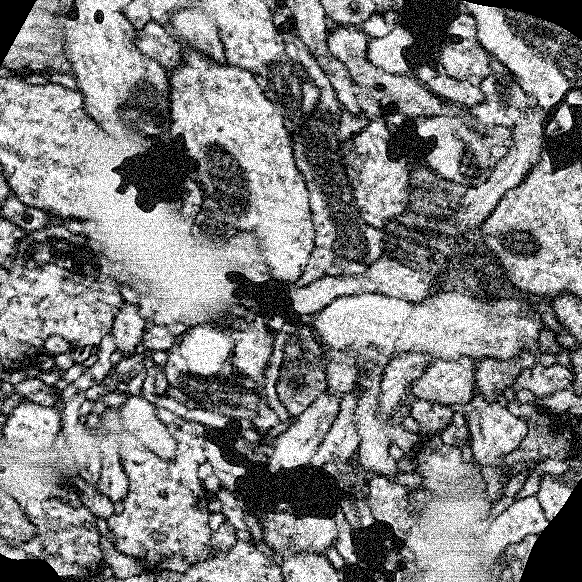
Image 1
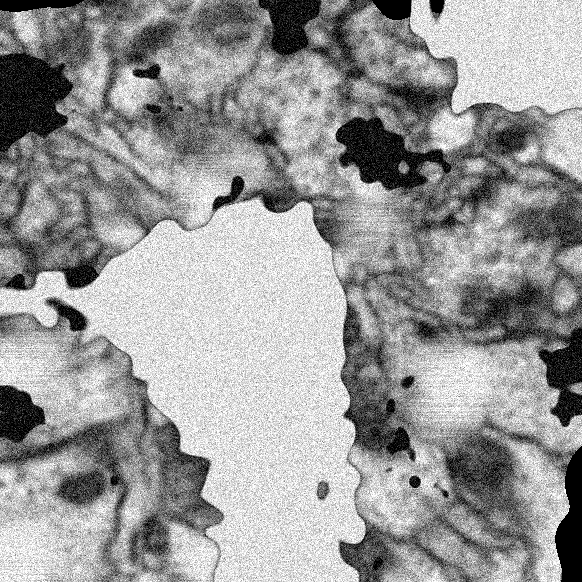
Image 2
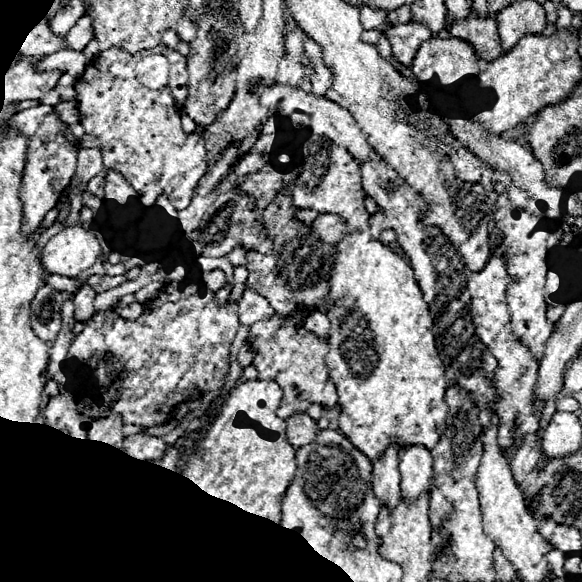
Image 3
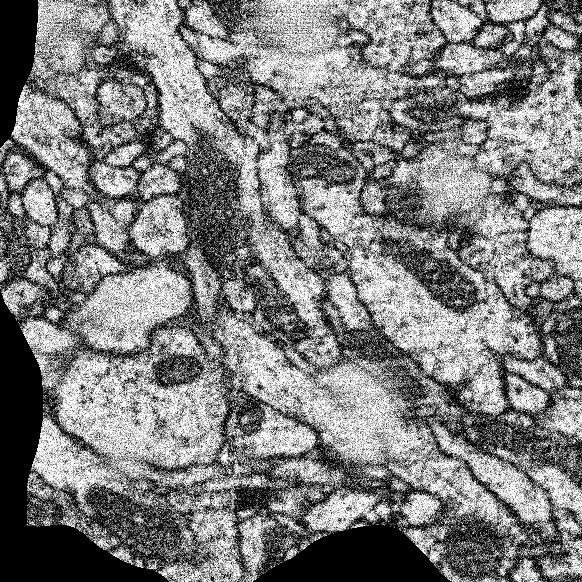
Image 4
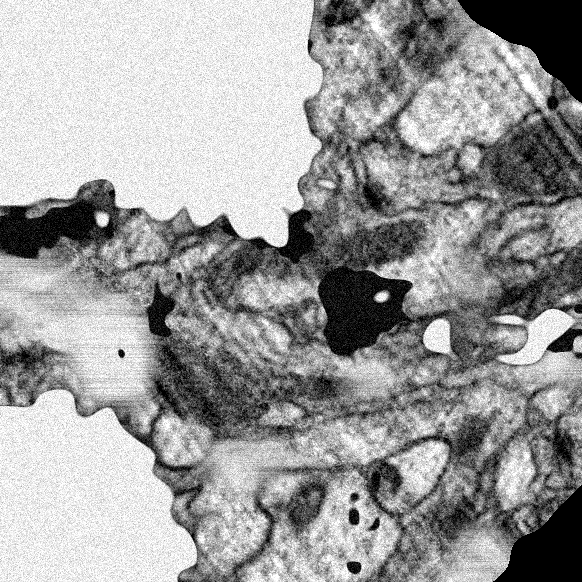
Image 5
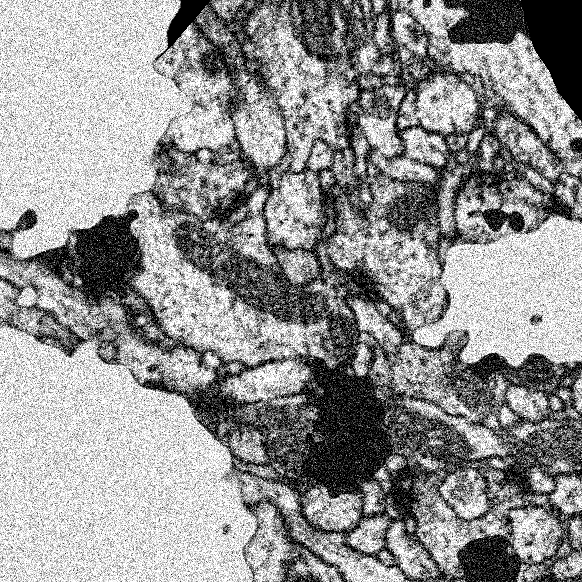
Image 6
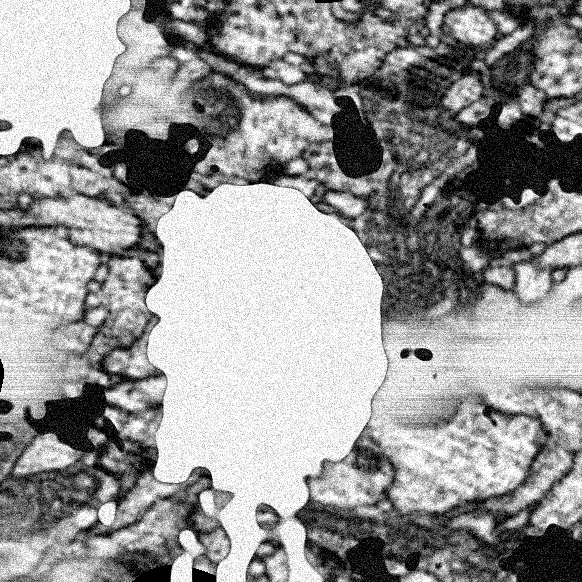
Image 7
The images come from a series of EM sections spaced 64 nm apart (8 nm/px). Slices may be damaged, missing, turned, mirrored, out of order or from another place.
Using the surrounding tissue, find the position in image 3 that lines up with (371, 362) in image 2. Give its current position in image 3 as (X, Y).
(307, 318)

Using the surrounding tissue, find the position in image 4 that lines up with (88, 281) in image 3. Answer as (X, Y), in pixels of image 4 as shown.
(533, 26)

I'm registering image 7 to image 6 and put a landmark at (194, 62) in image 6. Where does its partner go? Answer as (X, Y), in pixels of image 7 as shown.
(5, 262)

